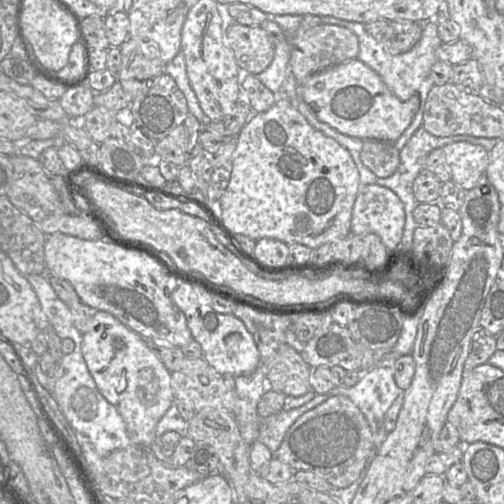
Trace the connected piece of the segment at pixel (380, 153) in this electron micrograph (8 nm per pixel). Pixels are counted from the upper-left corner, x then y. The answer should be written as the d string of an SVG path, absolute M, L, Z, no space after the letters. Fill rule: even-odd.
M367 139L363 143L360 160L378 178L387 178L399 167L399 155L400 151L394 148L393 143Z

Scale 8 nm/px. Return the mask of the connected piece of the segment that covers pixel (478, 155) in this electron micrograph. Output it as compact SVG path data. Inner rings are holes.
M461 141L442 147L451 181L468 191L477 185L489 164L488 151L477 144Z

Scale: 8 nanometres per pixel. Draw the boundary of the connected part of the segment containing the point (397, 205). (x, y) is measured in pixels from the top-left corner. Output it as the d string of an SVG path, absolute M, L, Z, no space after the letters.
M378 184L360 187L352 209L351 233L357 236L376 234L389 252L398 253L400 249L397 247L403 236L404 225L404 205L392 190Z

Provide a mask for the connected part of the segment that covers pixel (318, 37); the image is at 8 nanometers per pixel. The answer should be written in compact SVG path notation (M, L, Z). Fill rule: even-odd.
M269 18L260 27L267 32L275 47L282 41L289 41L289 69L299 84L322 70L356 59L359 53L357 36L347 28L337 25L321 24L310 29L301 29L300 26L295 32L286 34L274 20Z

